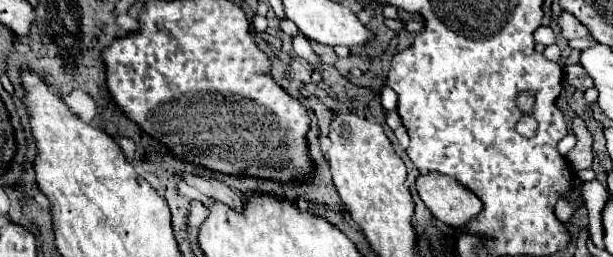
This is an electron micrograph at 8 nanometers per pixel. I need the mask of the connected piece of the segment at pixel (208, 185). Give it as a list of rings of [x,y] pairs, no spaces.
[[[181,173],[181,179],[187,185],[199,189],[205,197],[213,197],[213,199],[217,199],[217,201],[221,201],[221,203],[225,203],[237,211],[241,209],[241,197],[237,193],[233,193],[233,189],[227,187],[223,181],[219,181],[215,177],[195,175],[195,173]]]

